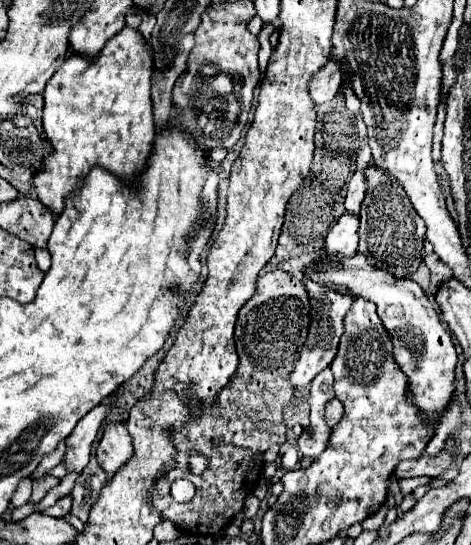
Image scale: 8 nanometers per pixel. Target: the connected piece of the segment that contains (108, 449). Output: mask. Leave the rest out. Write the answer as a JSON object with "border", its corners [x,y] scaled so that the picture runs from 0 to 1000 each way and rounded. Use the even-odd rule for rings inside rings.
{"border":[[[261,776],[227,780],[206,820],[206,846],[231,872],[248,868],[282,839],[278,798]]]}

